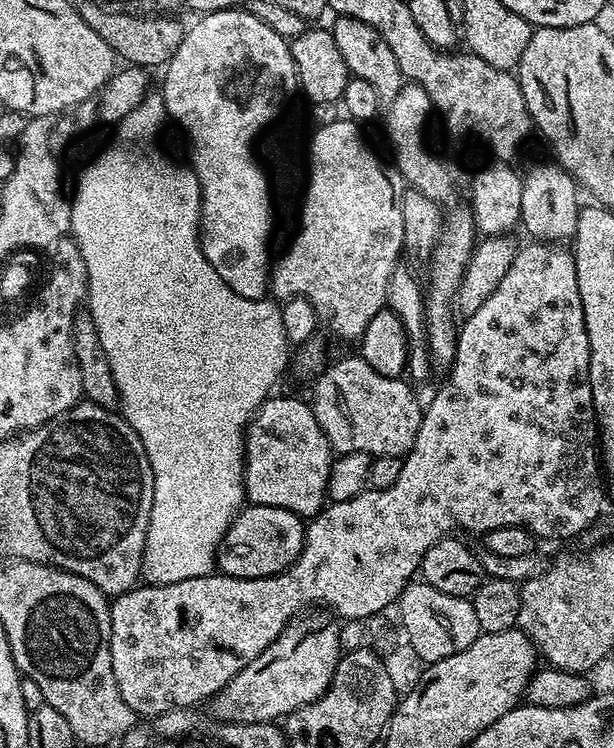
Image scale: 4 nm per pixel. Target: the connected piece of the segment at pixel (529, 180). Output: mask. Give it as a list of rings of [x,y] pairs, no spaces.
[[[556,162],[540,164],[537,168],[530,169],[528,173],[525,171],[522,179],[524,185],[522,186],[520,224],[532,235],[529,237],[536,242],[571,241],[576,234],[582,207],[580,196],[576,193],[577,180]]]

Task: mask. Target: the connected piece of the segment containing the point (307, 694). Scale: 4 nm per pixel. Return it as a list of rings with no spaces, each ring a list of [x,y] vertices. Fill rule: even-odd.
[[[341,633],[326,634],[326,638],[310,638],[286,660],[270,664],[264,672],[258,674],[258,662],[254,670],[246,666],[214,698],[216,704],[215,719],[220,722],[249,724],[250,722],[276,722],[290,715],[294,710],[314,702],[323,694],[334,678],[334,670],[342,655]]]

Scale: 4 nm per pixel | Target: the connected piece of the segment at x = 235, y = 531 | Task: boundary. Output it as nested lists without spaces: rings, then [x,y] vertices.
[[[249,503],[240,509],[226,530],[216,554],[217,569],[223,575],[257,580],[277,576],[287,570],[302,554],[305,521],[290,510],[278,506]]]

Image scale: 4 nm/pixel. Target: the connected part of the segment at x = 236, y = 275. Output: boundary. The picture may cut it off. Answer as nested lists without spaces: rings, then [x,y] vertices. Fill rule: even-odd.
[[[227,8],[199,17],[193,28],[189,27],[182,38],[182,46],[163,69],[162,95],[168,111],[168,120],[184,131],[190,149],[188,156],[196,159],[197,171],[205,187],[205,209],[200,214],[200,249],[206,262],[242,298],[263,300],[270,288],[270,253],[264,248],[268,231],[268,210],[264,180],[261,172],[252,168],[248,160],[248,136],[260,128],[276,112],[277,105],[290,87],[298,84],[296,63],[289,41],[279,36],[266,22],[240,8]]]

